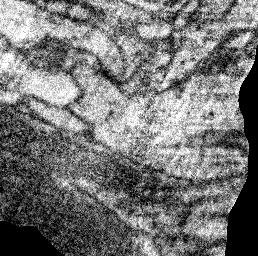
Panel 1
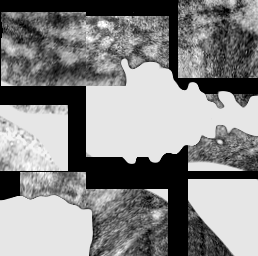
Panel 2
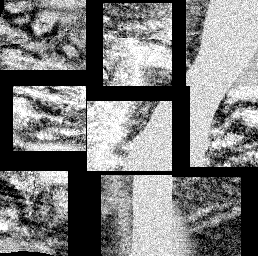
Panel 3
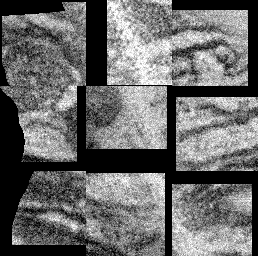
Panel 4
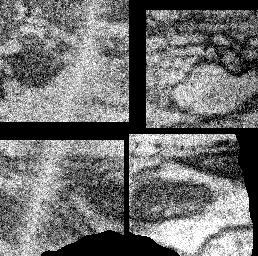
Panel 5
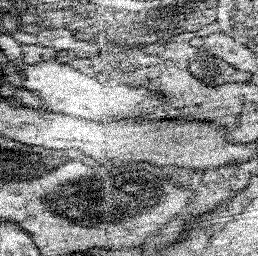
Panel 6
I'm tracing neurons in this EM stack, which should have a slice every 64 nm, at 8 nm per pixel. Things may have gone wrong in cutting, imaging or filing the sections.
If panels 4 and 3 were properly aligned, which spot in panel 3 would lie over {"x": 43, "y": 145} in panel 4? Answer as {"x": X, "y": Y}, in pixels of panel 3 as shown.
{"x": 248, "y": 122}

